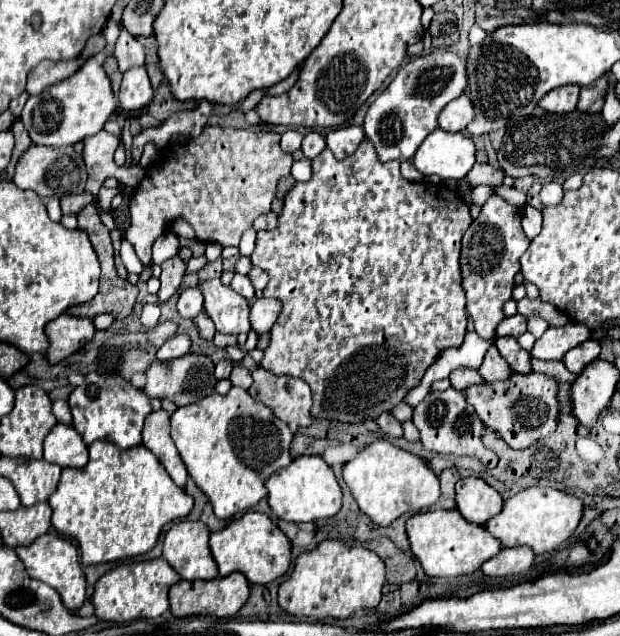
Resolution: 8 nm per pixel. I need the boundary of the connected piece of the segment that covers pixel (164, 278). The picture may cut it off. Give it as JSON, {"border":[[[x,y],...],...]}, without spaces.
{"border":[[[174,255],[172,259],[166,259],[162,263],[162,275],[160,275],[162,285],[158,291],[160,301],[168,301],[178,291],[184,271],[186,271],[186,261],[182,261],[178,255]]]}

